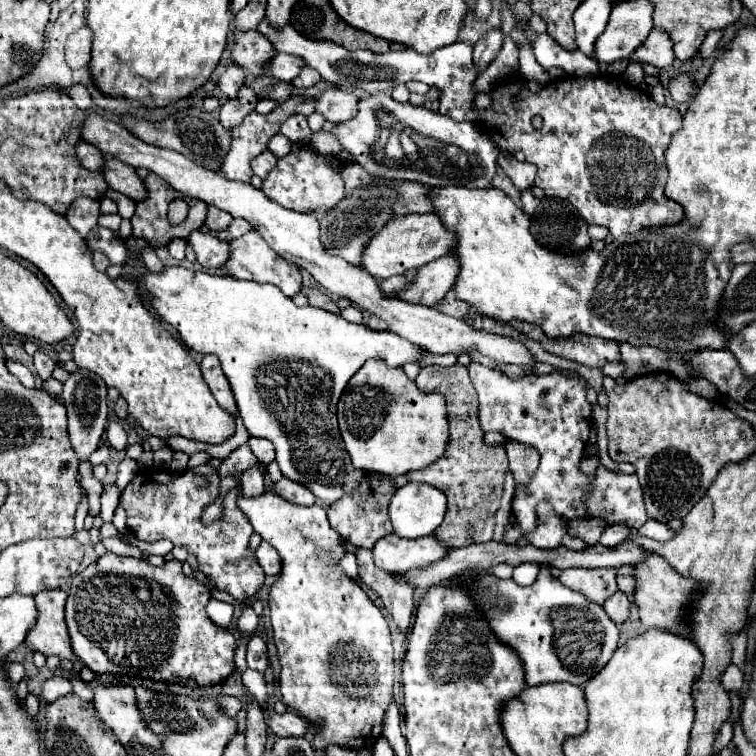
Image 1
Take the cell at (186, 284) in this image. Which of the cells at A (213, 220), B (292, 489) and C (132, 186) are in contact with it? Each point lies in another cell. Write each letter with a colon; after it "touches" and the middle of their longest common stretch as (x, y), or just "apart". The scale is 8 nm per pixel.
A: apart
B: touches (301, 484)
C: apart

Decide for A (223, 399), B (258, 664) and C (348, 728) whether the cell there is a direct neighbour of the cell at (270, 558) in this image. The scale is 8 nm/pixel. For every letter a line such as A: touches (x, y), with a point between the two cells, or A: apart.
A: apart
B: apart
C: touches (278, 554)

